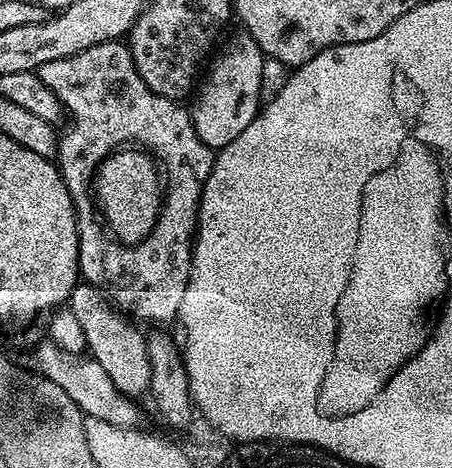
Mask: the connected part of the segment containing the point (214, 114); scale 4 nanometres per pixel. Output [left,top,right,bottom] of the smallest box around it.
[189,33,265,151]

